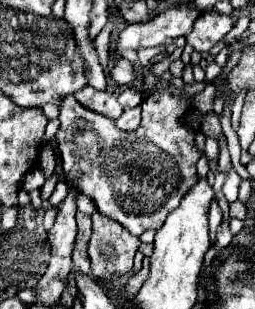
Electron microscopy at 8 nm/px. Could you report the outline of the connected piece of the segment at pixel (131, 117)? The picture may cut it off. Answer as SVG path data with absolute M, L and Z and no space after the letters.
M136 106L136 108L126 108L124 114L116 120L116 126L118 126L120 130L124 130L124 132L132 132L132 130L138 128L140 120L142 120L142 116L140 116L140 106Z

